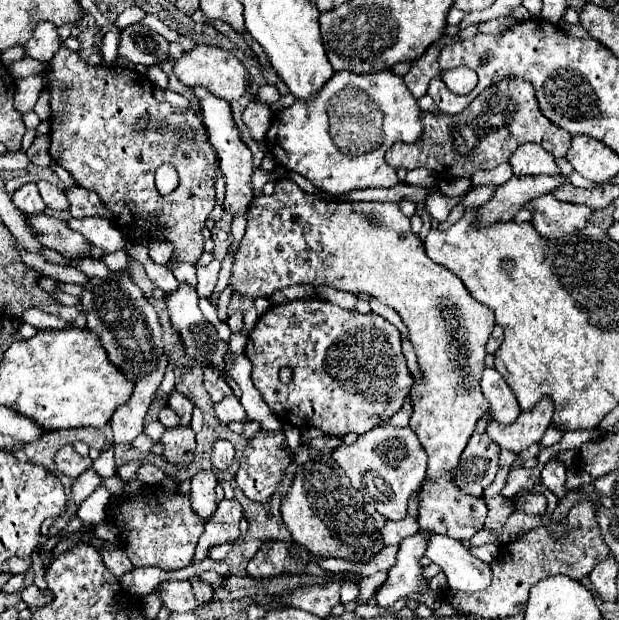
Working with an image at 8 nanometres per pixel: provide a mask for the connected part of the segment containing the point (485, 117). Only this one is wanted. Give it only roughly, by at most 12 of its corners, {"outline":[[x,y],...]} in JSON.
{"outline":[[521,78],[485,88],[459,114],[421,116],[393,168],[471,178],[527,142],[555,158],[571,134]]}

